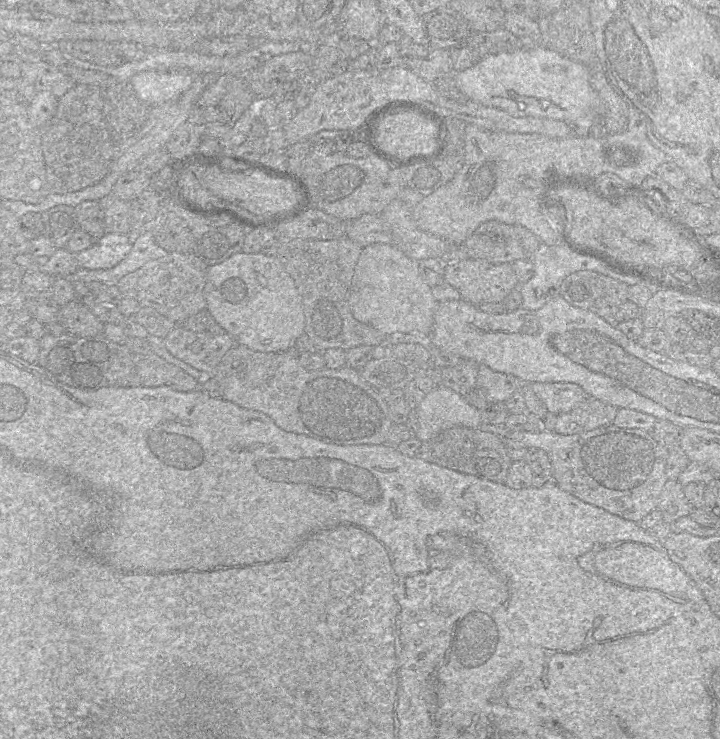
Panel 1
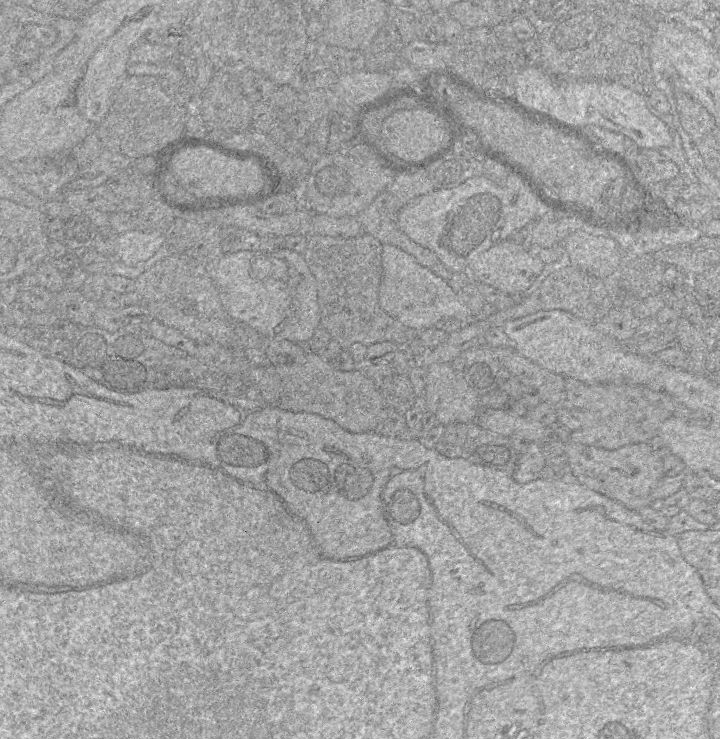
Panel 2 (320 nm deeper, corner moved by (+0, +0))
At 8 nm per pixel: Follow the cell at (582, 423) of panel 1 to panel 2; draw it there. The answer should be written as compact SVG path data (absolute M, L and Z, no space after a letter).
M565 377L562 405L581 423L582 444L607 450L646 442L659 434L662 423L673 416L678 403L667 393L654 391L642 385L587 384Z

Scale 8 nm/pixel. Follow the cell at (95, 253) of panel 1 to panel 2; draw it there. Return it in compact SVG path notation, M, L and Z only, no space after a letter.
M133 229L118 235L114 260L134 267L151 258L165 243L163 231L140 231Z

